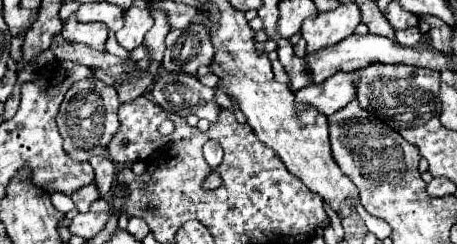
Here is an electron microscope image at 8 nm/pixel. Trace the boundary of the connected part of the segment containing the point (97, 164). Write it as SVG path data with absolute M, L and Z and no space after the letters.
M100 156L100 158L90 158L88 160L94 168L94 184L98 186L98 194L100 198L106 198L108 192L112 190L112 182L114 182L114 162L108 156Z

